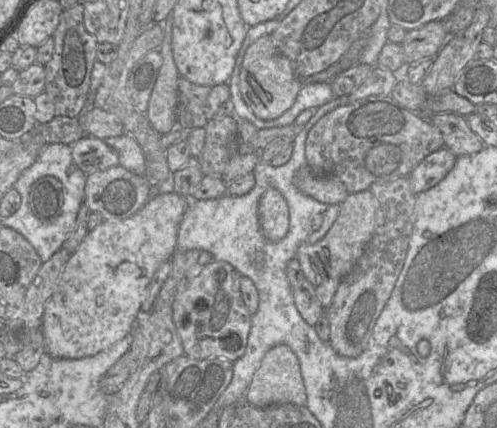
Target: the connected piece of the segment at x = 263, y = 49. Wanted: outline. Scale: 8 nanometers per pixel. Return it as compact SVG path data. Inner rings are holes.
M272 36L259 38L251 44L245 55L240 71L240 91L246 104L262 120L274 120L289 110L303 86L290 61L280 54Z

